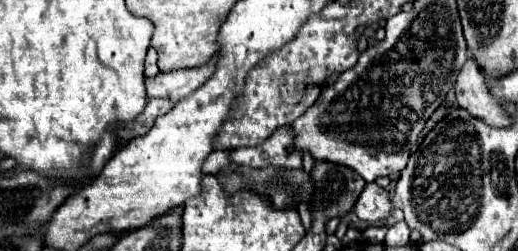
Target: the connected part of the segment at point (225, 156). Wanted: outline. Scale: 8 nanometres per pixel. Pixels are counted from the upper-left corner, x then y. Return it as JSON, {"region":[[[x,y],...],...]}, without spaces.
{"region":[[[220,149],[220,151],[216,151],[210,159],[206,159],[206,165],[204,165],[202,169],[204,169],[204,173],[218,173],[218,171],[224,169],[228,163],[230,163],[230,151]]]}

